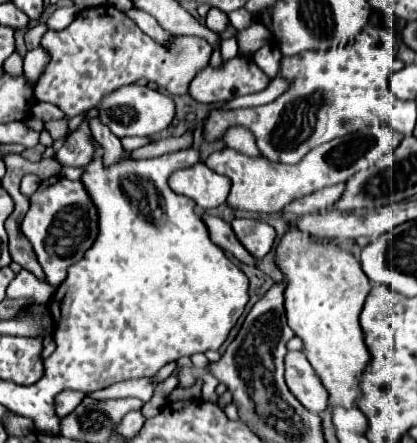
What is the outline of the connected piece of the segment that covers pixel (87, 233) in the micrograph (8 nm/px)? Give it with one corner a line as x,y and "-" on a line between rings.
51,177
41,181
39,189
31,195
31,207
21,223
21,231
31,241
47,281
57,287
65,281
67,269
93,245
97,237
97,211
81,181

